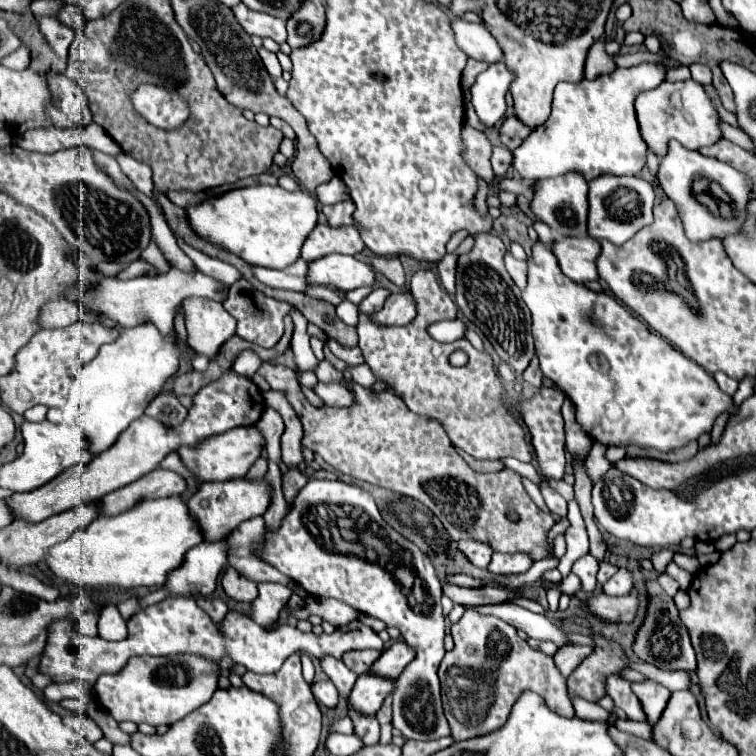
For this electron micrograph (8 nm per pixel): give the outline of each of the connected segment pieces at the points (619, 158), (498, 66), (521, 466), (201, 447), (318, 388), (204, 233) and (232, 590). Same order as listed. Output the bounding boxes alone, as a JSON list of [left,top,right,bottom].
[[511,63,663,181],[471,63,513,127],[501,457,541,485],[179,427,265,485],[313,383,351,407],[187,185,317,269],[221,569,257,603]]

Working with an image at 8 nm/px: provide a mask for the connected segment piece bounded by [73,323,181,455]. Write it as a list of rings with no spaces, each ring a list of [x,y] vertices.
[[[145,323],[133,329],[123,329],[119,339],[103,345],[99,355],[77,371],[73,383],[73,421],[81,427],[91,445],[91,453],[107,451],[119,435],[139,419],[149,403],[159,395],[167,377],[171,377],[181,359],[177,335],[165,339],[155,325]]]

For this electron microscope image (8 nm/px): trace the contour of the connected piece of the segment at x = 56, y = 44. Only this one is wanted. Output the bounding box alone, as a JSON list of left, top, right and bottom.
[37,17,75,61]

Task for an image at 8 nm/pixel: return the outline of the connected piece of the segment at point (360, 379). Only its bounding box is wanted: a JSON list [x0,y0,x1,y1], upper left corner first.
[351,365,379,387]

